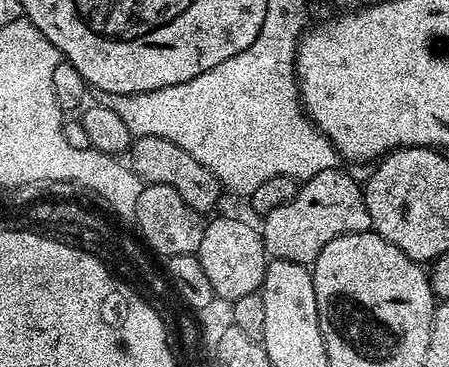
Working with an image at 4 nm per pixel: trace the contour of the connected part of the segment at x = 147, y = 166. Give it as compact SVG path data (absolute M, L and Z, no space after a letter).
M135 137L129 150L130 157L129 167L139 176L140 181L148 185L173 187L173 191L177 191L177 195L181 195L181 199L185 199L185 203L189 203L189 207L193 207L193 211L200 215L210 214L210 209L218 203L219 196L224 196L225 190L217 175L213 175L209 167L197 163L189 151L177 147L177 143L169 143L169 139Z

